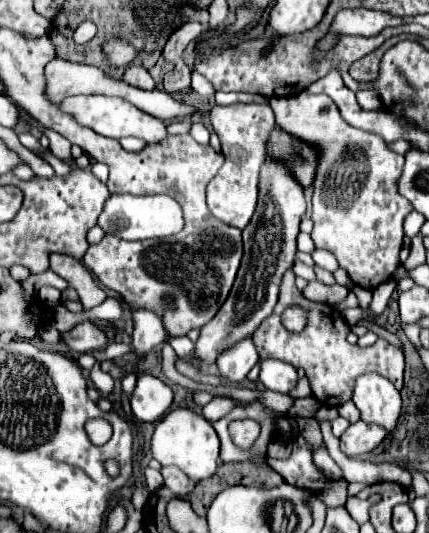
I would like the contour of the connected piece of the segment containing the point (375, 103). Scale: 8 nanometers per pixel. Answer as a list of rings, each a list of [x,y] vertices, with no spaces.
[[[361,90],[357,92],[357,102],[365,108],[365,110],[375,110],[381,106],[381,100],[379,100],[379,94],[375,90]]]

